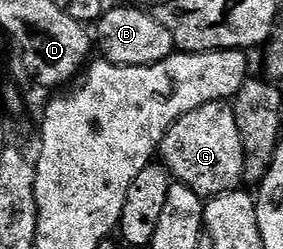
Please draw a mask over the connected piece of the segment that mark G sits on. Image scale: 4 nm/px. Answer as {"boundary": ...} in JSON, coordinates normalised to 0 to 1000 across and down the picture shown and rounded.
{"boundary":[[[799,406],[739,414],[636,470],[572,554],[565,655],[625,731],[675,751],[717,803],[845,763],[859,747],[862,590],[848,582],[823,426]]]}

